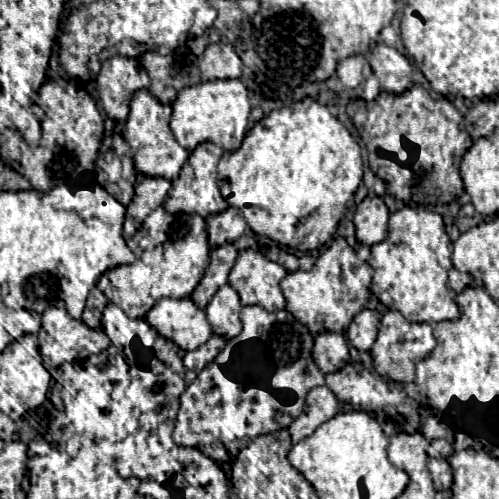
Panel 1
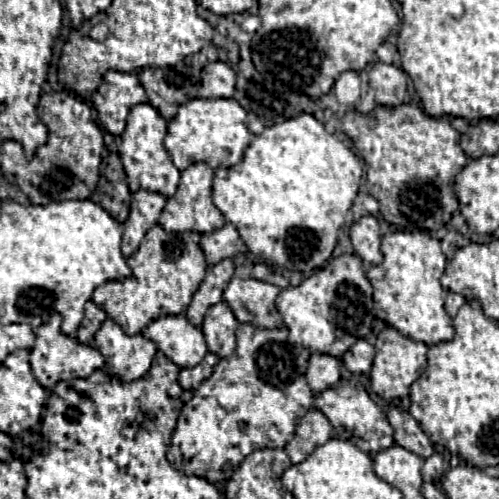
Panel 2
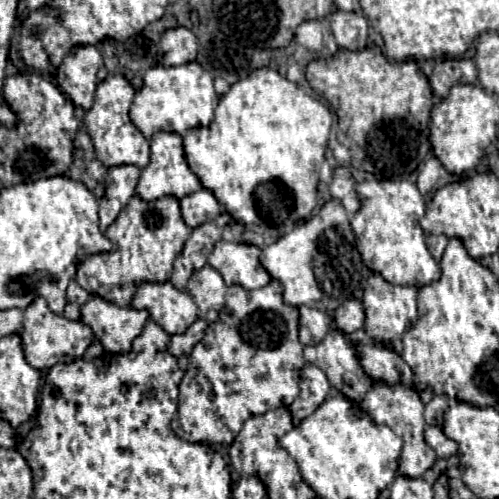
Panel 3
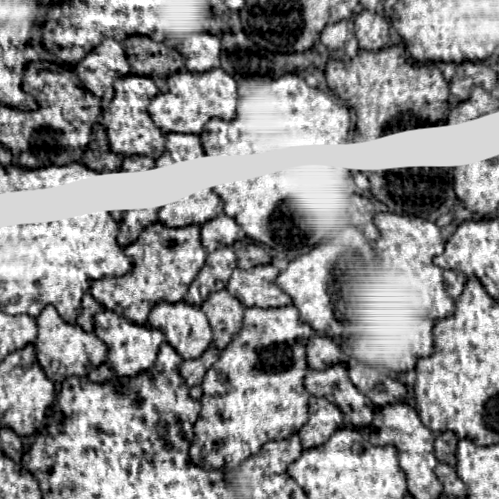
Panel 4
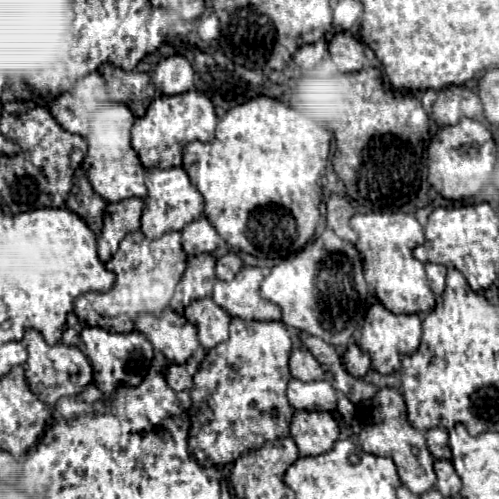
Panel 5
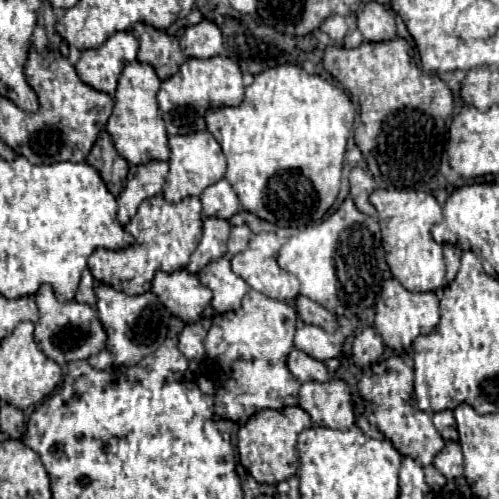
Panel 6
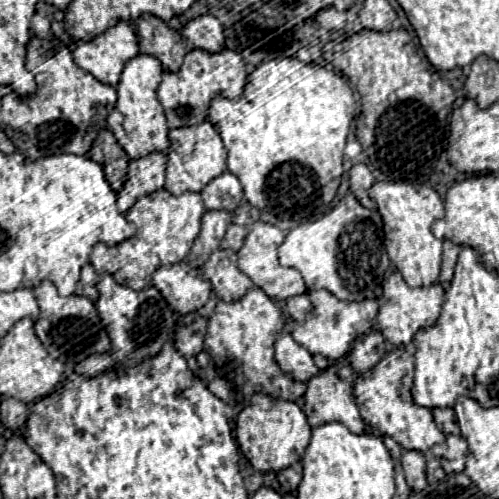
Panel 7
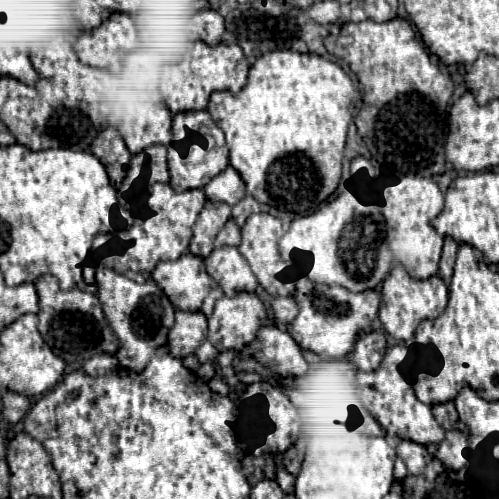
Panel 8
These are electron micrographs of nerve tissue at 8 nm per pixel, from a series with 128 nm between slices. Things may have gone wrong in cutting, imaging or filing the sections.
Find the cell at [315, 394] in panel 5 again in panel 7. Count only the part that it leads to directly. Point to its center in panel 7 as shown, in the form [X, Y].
[294, 361]

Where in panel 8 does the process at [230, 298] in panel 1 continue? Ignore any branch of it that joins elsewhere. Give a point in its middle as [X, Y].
[228, 266]

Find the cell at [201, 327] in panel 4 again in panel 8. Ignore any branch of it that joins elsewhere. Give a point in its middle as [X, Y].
[186, 283]

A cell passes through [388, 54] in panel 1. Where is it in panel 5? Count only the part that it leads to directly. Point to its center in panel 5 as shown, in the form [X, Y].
[347, 53]

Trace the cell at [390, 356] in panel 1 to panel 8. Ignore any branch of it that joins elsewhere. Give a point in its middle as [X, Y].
[406, 302]

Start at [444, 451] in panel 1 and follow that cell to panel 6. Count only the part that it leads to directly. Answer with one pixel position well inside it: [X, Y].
[444, 422]

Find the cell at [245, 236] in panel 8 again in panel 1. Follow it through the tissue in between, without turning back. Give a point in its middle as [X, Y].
[257, 280]

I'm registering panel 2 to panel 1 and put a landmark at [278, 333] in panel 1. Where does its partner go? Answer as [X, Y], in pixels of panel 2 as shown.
[271, 357]

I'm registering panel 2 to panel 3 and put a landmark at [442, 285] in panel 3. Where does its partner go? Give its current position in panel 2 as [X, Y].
[456, 339]

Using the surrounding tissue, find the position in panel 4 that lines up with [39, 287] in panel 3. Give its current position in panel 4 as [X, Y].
[53, 304]

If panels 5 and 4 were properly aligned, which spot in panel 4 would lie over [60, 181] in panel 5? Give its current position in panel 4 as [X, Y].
[79, 131]

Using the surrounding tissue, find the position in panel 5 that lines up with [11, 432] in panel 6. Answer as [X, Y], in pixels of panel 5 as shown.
[6, 472]

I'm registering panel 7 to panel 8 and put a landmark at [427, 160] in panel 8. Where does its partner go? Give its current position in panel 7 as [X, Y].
[427, 160]

